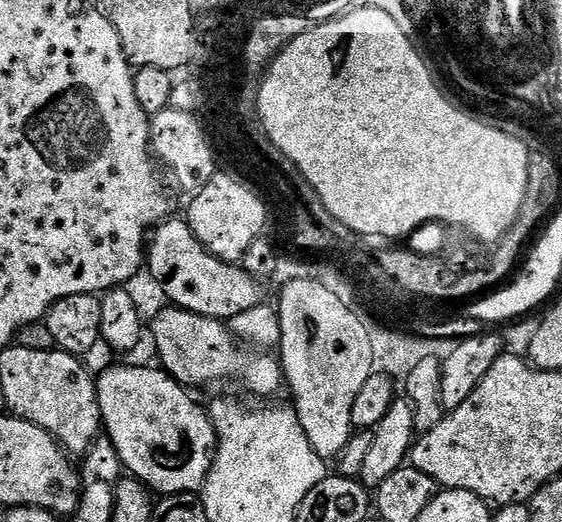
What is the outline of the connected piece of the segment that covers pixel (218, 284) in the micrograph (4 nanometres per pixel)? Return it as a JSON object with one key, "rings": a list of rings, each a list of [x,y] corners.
{"rings":[[[170,216],[152,231],[147,242],[147,274],[148,270],[176,309],[199,316],[228,320],[263,302],[262,283],[251,277],[240,264],[224,262],[203,248],[184,217]]]}

